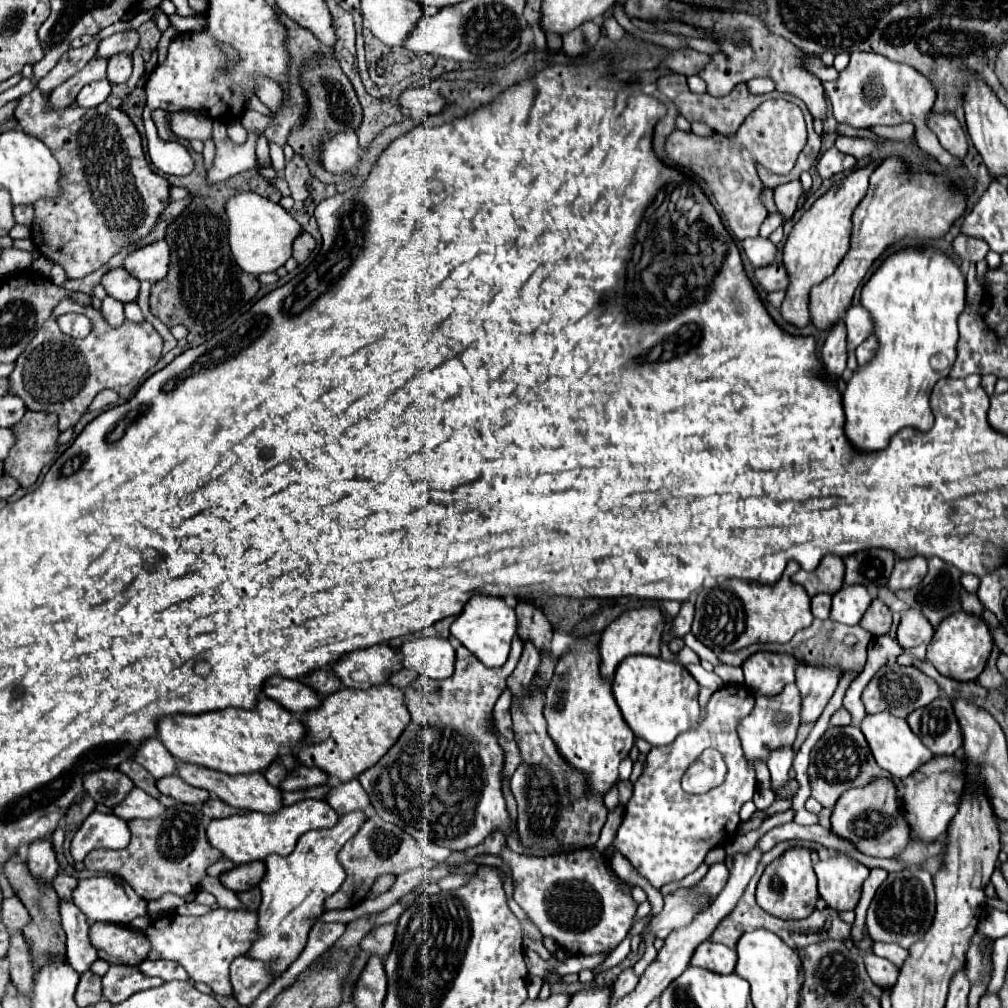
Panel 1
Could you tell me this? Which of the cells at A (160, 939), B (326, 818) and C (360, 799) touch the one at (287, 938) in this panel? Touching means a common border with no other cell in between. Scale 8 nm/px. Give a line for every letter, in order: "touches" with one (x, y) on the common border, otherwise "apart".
A: touches (257, 930)
B: touches (301, 836)
C: touches (354, 811)

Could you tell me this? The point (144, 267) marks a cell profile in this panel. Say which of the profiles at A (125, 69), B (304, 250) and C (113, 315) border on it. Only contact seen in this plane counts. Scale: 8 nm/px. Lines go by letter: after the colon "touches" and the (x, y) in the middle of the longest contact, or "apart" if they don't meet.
A: apart
B: apart
C: apart

